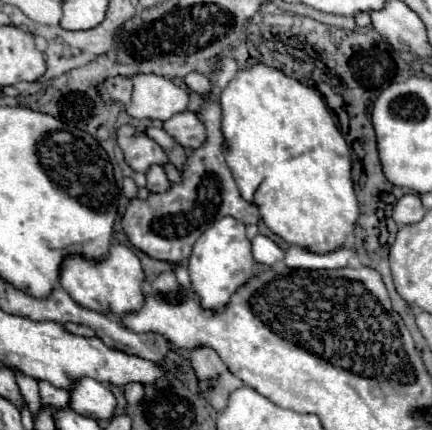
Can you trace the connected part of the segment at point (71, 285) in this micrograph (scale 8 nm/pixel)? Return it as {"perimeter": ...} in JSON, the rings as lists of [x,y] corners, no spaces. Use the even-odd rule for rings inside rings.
{"perimeter":[[[112,244],[100,260],[90,260],[82,254],[70,254],[60,264],[60,286],[84,308],[102,314],[126,314],[142,308],[144,272],[136,254],[122,244]]]}

